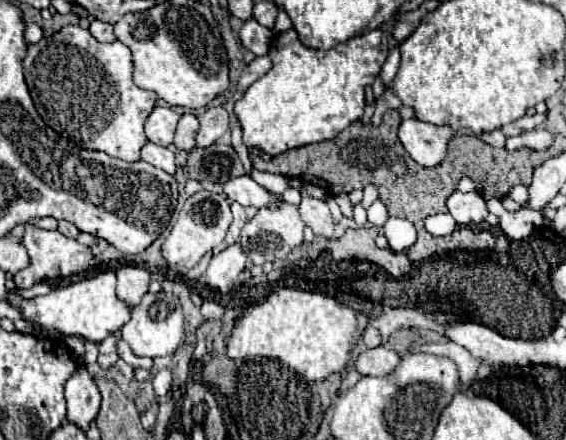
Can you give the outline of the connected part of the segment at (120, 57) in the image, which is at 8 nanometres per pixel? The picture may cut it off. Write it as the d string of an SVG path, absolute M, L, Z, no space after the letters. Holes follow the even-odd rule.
M69 24L69 26L63 26L59 32L55 32L53 36L43 38L37 44L29 44L29 52L23 62L25 62L25 82L29 86L31 98L37 106L37 112L41 114L41 118L45 118L45 122L53 130L57 130L63 136L67 132L67 138L71 138L73 142L75 142L75 138L81 140L83 148L103 150L109 156L127 160L127 162L139 160L139 150L147 142L143 124L155 106L157 94L135 86L135 82L133 82L133 54L125 44L121 44L119 40L103 44L103 42L95 40L89 30ZM81 100L93 102L93 110L85 108L81 104Z

